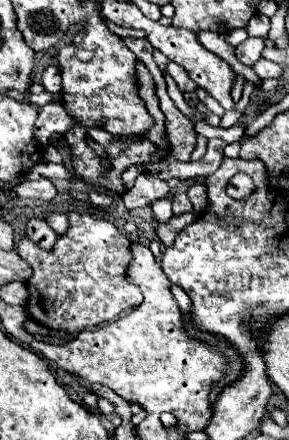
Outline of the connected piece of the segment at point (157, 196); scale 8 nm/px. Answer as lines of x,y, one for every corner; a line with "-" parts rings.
143,174
135,180
135,186
127,194
123,194
123,204
127,206
127,210
135,210
151,206
155,200
161,200
165,196
167,196
167,182

